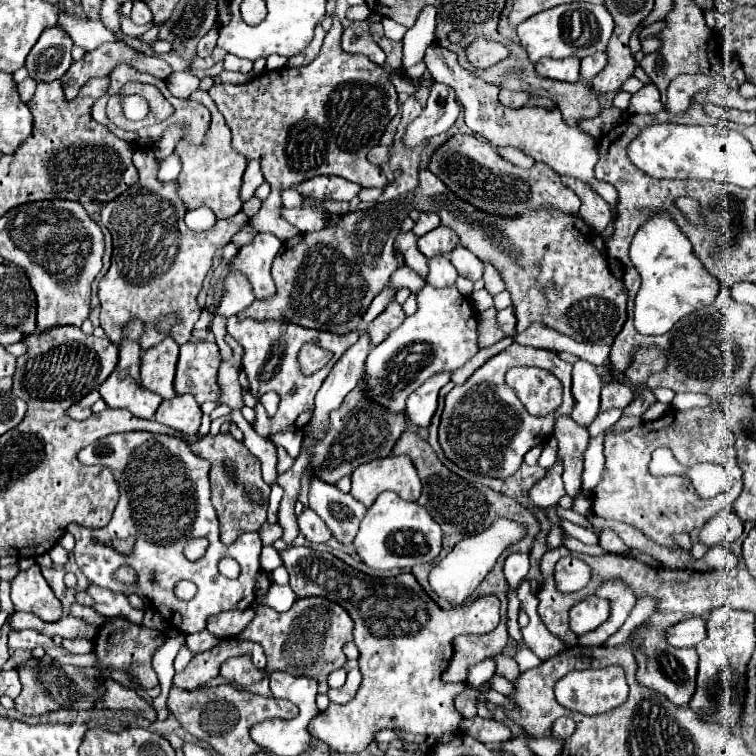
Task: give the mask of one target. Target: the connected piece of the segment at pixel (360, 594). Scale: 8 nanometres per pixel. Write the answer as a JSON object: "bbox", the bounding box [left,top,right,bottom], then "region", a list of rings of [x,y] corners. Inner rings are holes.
{"bbox":[280,546,500,752],"region":[[[288,546],[280,552],[280,558],[290,574],[290,588],[298,598],[306,596],[322,596],[336,604],[340,604],[344,610],[348,610],[350,618],[354,620],[354,644],[360,650],[360,674],[362,682],[356,692],[356,696],[344,704],[336,706],[330,704],[324,712],[320,712],[316,718],[312,718],[308,730],[312,738],[326,742],[330,750],[336,752],[362,752],[370,742],[376,730],[382,728],[394,728],[404,730],[412,734],[422,736],[442,736],[444,732],[452,732],[460,728],[462,716],[454,708],[454,698],[464,690],[464,684],[444,684],[440,680],[442,668],[452,652],[452,640],[458,634],[484,634],[498,626],[498,610],[500,600],[480,596],[468,604],[454,606],[450,610],[440,608],[418,584],[412,572],[404,572],[394,578],[372,578],[364,572],[358,572],[344,564],[340,558],[336,558],[332,552],[324,548],[310,548],[310,546]]]}

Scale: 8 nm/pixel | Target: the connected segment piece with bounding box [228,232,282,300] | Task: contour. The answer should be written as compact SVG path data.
M260 232L254 236L254 240L250 244L244 244L238 250L236 258L230 262L228 274L238 272L244 278L248 278L256 300L270 298L276 292L274 280L270 274L270 264L274 260L276 252L280 250L280 246L282 246L280 238L276 238L274 234L268 234L268 232Z

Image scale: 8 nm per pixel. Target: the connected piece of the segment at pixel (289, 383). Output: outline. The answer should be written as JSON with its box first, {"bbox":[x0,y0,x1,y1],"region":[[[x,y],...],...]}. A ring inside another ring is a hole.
{"bbox":[226,316,358,438],"region":[[[236,316],[228,318],[226,330],[244,348],[242,370],[248,376],[252,396],[260,398],[268,390],[274,390],[280,396],[280,406],[278,406],[278,412],[274,414],[272,420],[268,418],[262,404],[254,406],[256,420],[252,422],[252,428],[262,438],[274,436],[278,432],[296,432],[308,424],[310,414],[312,414],[312,406],[314,406],[314,394],[318,392],[324,378],[328,376],[328,368],[332,368],[332,362],[338,360],[358,340],[356,332],[348,332],[346,336],[336,336],[336,334],[328,334],[328,332],[316,332],[310,328],[302,328],[302,326],[296,326],[290,322],[270,322],[270,320],[256,322],[250,318],[238,320]],[[320,336],[326,336],[326,348],[334,352],[334,358],[322,370],[318,370],[314,376],[302,376],[300,370],[296,368],[296,352],[304,342],[320,340]]]}

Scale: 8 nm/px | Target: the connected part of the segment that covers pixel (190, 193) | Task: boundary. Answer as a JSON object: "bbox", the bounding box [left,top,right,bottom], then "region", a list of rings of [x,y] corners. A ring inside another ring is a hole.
{"bbox":[174,88,246,218],"region":[[[198,88],[196,92],[192,92],[192,100],[204,104],[210,110],[212,122],[210,122],[210,130],[206,134],[204,146],[192,146],[182,140],[174,150],[174,154],[178,154],[178,158],[182,162],[182,170],[176,178],[176,186],[180,190],[180,200],[188,208],[206,206],[216,214],[216,218],[232,218],[234,214],[238,214],[242,210],[240,188],[242,188],[242,176],[246,170],[246,158],[232,150],[230,130],[224,122],[224,116],[218,112],[216,104],[208,96],[208,92]]]}

